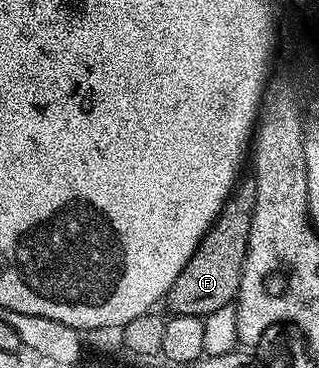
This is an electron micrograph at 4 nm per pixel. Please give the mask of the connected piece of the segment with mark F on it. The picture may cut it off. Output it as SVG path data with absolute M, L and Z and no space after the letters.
M251 178L245 180L236 183L235 191L224 202L218 218L211 223L203 241L197 246L189 262L185 262L181 274L168 290L165 297L168 313L206 318L209 314L228 307L238 297L243 263L249 246L249 226L253 226L255 209L255 181Z

